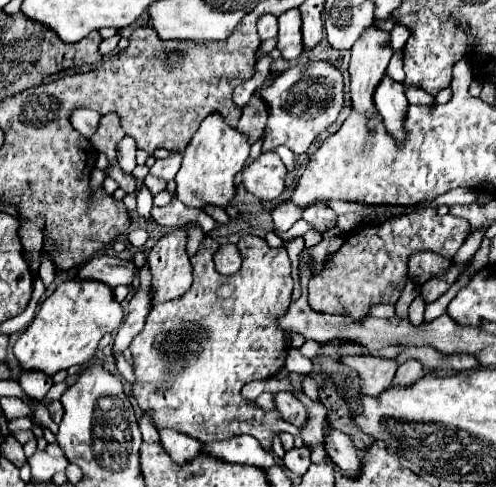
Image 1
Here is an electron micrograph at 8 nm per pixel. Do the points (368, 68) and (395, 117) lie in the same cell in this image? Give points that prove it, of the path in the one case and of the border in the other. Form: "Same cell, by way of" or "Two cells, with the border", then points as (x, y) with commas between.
Two cells, with the border (378, 115), (378, 109), (375, 107), (374, 102), (374, 94), (375, 91), (378, 89), (378, 86), (382, 84), (383, 79), (386, 77), (386, 74)

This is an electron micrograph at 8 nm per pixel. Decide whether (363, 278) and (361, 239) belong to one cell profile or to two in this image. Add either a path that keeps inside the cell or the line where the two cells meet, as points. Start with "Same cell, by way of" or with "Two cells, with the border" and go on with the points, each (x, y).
Same cell, by way of (355, 261)

